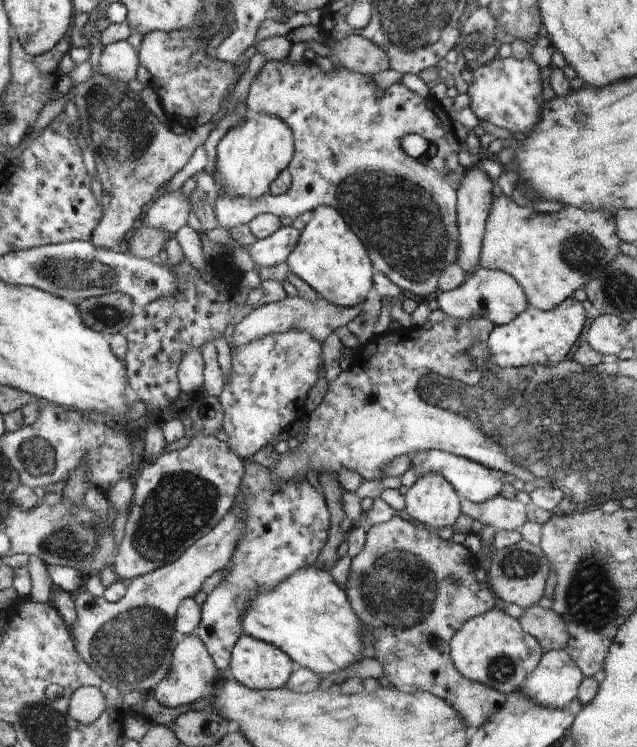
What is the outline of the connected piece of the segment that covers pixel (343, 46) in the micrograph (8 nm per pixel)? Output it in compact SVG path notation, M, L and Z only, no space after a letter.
M348 35L331 49L349 71L374 76L381 70L391 68L390 56L378 42L360 35Z

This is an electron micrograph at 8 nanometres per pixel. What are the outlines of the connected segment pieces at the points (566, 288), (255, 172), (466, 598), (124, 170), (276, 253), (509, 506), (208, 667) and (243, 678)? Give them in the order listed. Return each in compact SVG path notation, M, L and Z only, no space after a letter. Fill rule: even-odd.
M504 194L495 198L485 242L482 243L480 264L482 268L501 270L510 273L525 289L529 304L533 307L550 310L564 303L578 288L584 288L589 280L598 278L604 268L620 252L620 237L613 210L588 210L566 205L558 212L537 213L532 206L518 205Z
M247 113L245 120L229 129L216 148L217 162L212 176L220 192L249 199L268 193L273 180L282 171L290 170L296 156L294 132L289 124L268 113Z
M400 513L390 520L368 526L365 531L365 545L360 554L352 559L345 592L358 618L363 620L374 634L376 659L384 667L392 687L406 692L414 690L428 691L442 700L448 701L467 722L469 730L481 727L489 716L493 715L508 698L507 695L487 687L479 682L468 680L458 672L453 664L451 646L452 638L464 624L475 616L484 615L492 609L496 598L486 582L480 584L474 578L476 556L462 544L454 544L452 539L438 538L438 530L423 524L410 524L402 520Z
M97 72L68 96L77 105L80 133L94 151L97 176L103 190L110 195L105 218L97 224L89 241L96 248L123 250L126 240L139 224L148 206L170 179L188 164L194 150L208 138L212 124L176 134L160 122L127 83Z
M281 225L274 234L263 239L255 239L247 249L255 266L269 267L286 262L298 242L300 233L292 225L287 227Z
M502 496L484 502L472 502L462 497L462 508L464 513L476 520L478 528L490 524L496 531L516 531L529 520L525 504Z
M196 634L186 635L177 644L176 650L173 651L172 668L170 668L165 678L157 684L154 698L160 704L168 707L190 704L190 702L196 702L198 698L202 698L206 688L210 684L219 683L225 675L216 670L217 666L214 666L215 662L212 662L212 659L213 657L210 656L208 648Z
M242 634L233 648L232 662L229 664L226 675L245 685L246 688L268 691L286 686L289 676L294 671L292 658L277 645Z

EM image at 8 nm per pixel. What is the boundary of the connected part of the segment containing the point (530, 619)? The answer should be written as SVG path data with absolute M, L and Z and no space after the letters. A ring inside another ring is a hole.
M530 605L517 619L531 637L537 637L544 652L562 650L567 645L569 634L565 622L554 609Z

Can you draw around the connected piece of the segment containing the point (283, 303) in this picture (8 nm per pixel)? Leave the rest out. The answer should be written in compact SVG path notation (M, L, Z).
M286 297L286 300L281 300L275 303L268 303L262 307L258 307L250 312L248 316L238 323L238 326L233 330L232 350L234 347L239 347L250 342L254 339L266 335L275 335L276 333L283 333L290 329L300 329L306 331L314 336L319 341L324 339L331 333L340 328L340 326L347 325L351 320L357 318L361 314L361 306L356 305L353 307L343 307L340 305L331 304L324 298L306 300L296 297Z

